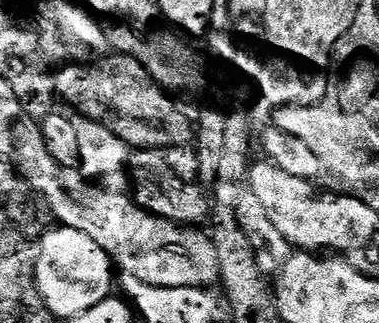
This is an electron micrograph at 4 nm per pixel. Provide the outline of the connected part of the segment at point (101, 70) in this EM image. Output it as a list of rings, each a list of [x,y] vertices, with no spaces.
[[[108,54],[97,60],[100,61],[92,65],[69,63],[55,73],[57,97],[61,101],[64,99],[74,111],[80,112],[76,114],[110,130],[110,134],[114,134],[132,150],[167,150],[193,143],[193,121],[192,124],[188,121],[187,114],[172,101],[175,99],[157,84],[146,66],[142,66],[142,62],[132,56],[119,54]]]

